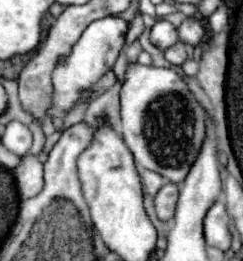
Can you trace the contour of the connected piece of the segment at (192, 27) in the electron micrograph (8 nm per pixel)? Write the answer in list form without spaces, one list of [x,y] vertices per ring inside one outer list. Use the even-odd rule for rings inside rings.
[[[190,17],[190,19],[186,19],[186,21],[178,27],[178,35],[180,35],[180,41],[196,47],[196,45],[202,43],[202,39],[204,39],[204,29],[202,29],[202,25],[200,25],[194,17]]]

